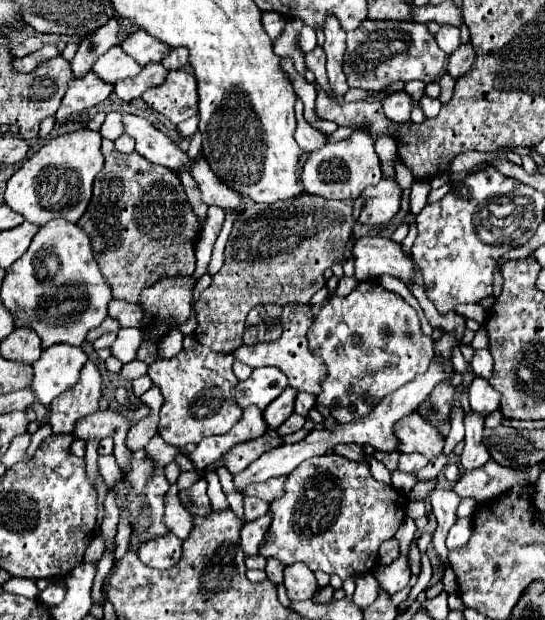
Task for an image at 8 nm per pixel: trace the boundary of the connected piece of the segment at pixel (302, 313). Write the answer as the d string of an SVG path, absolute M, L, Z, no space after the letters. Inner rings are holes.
M288 303L288 305L284 305L284 311L282 311L282 335L280 335L280 339L276 339L272 343L258 343L254 346L243 344L232 354L238 361L246 363L252 369L266 367L266 365L278 367L290 379L290 387L316 395L320 391L320 379L326 375L326 365L318 357L314 357L308 349L306 333L308 333L313 321L314 315L307 304Z

